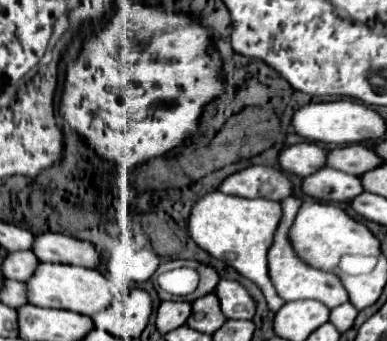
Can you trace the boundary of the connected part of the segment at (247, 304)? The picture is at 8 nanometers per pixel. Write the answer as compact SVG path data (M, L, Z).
M222 279L214 291L220 299L222 313L228 319L252 319L256 313L256 301L248 293L246 287L242 287L238 281Z

